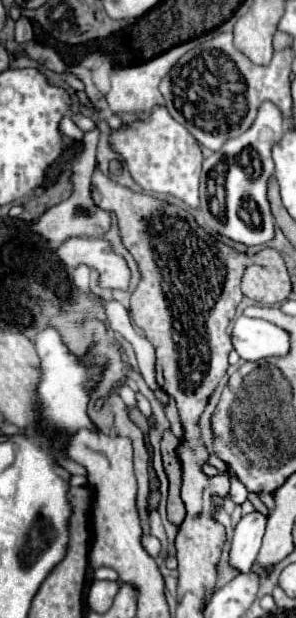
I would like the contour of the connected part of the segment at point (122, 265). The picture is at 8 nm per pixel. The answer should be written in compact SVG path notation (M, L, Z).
M69 239L65 241L55 255L59 261L63 261L67 267L77 267L79 263L85 263L101 273L101 287L109 289L121 289L125 291L129 287L131 271L127 267L127 261L117 255L111 249L111 243L105 239Z

